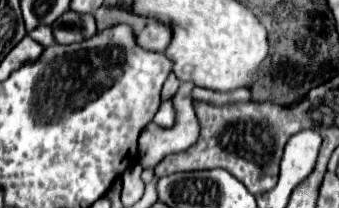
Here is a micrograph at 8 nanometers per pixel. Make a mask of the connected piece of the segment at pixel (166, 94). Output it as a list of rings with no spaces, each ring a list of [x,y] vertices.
[[[171,72],[161,90],[161,101],[171,100],[172,97],[176,94],[180,86],[180,81],[176,77],[176,75]]]

